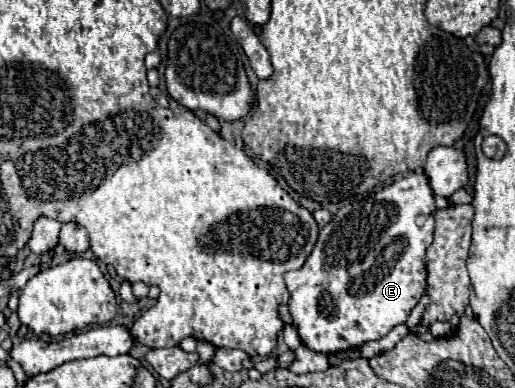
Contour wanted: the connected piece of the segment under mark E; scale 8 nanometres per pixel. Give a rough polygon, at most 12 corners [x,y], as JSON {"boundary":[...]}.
{"boundary":[[434,194],[340,208],[284,274],[302,344],[360,348],[426,290]]}

